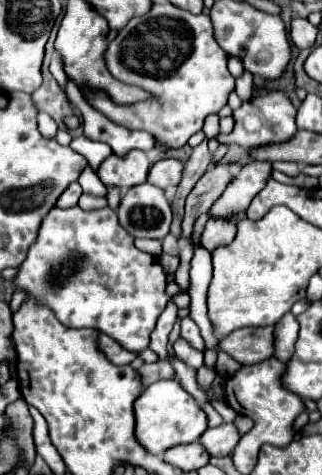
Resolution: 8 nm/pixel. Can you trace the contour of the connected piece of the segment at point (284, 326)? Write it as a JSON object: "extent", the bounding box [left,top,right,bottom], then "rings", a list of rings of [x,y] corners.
{"extent":[274,313,298,361],"rings":[[[286,313],[282,321],[276,325],[276,353],[274,357],[280,361],[288,361],[294,353],[294,343],[298,337],[298,323],[292,313]]]}

